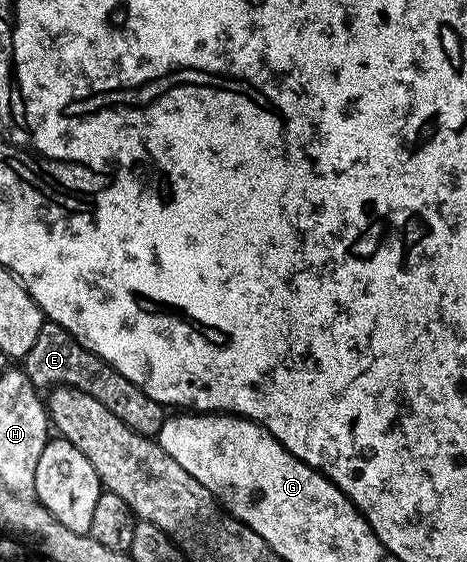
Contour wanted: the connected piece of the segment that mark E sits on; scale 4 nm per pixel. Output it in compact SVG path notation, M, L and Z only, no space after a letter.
M46 320L39 331L39 339L35 339L31 351L23 359L23 368L27 379L38 391L48 391L59 385L75 387L79 391L87 391L91 399L99 399L111 415L123 419L127 427L145 437L156 438L157 432L163 427L167 416L166 406L159 404L147 391L135 387L131 379L119 375L115 367L111 367L103 359L99 359L87 347L83 347L63 327L54 321Z

